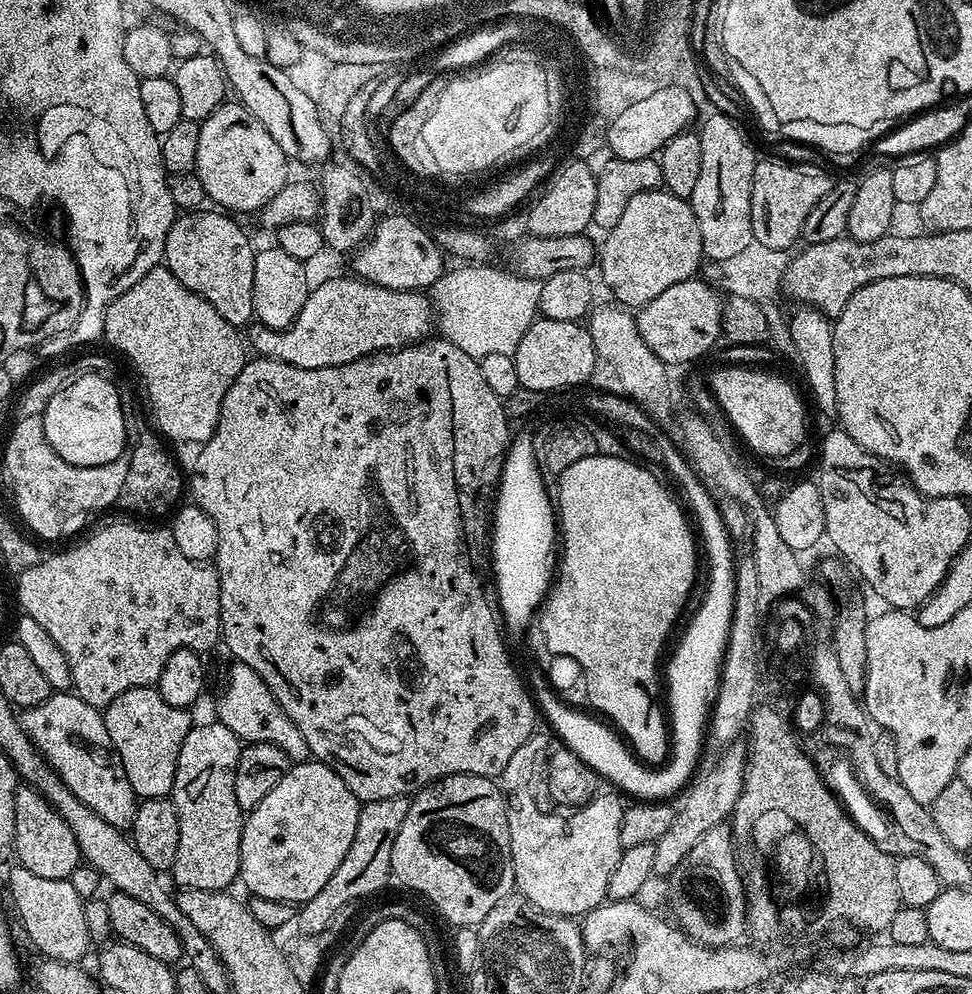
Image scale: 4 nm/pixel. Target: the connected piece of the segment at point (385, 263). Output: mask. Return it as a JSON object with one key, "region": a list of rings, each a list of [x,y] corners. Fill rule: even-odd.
{"region":[[[388,216],[385,220],[383,217],[373,228],[371,236],[360,245],[352,258],[353,269],[351,268],[351,271],[359,279],[367,280],[369,284],[377,284],[383,288],[398,290],[399,292],[431,289],[432,284],[438,282],[438,278],[442,278],[446,274],[446,267],[444,268],[445,252],[435,244],[434,238],[431,237],[429,229],[425,225],[415,224],[408,216]]]}

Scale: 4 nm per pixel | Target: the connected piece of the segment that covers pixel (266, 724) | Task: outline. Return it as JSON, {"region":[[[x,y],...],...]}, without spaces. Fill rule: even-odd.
{"region":[[[239,662],[229,663],[228,685],[220,692],[220,701],[216,704],[215,719],[226,726],[244,744],[273,744],[278,746],[289,761],[303,762],[309,759],[306,738],[302,738],[302,730],[290,722],[290,718],[278,706],[274,694],[270,694],[270,686],[262,682],[262,678],[250,666]]]}

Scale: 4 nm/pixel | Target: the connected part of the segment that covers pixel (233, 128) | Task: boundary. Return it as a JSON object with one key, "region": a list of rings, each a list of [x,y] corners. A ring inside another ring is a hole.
{"region":[[[239,102],[221,104],[218,110],[214,110],[214,114],[207,116],[200,124],[195,173],[202,182],[202,186],[206,186],[208,200],[229,213],[259,213],[260,209],[266,206],[266,202],[270,202],[270,198],[274,198],[274,194],[278,194],[278,190],[282,190],[282,186],[288,183],[290,179],[288,167],[290,167],[290,161],[282,150],[282,146],[278,146],[278,142],[270,138],[266,126],[262,126],[262,122],[258,122],[258,118],[254,118],[254,114],[250,114],[250,110],[246,110]]]}

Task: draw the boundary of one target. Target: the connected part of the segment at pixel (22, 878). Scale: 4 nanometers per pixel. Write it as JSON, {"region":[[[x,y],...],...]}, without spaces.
{"region":[[[19,866],[13,868],[8,876],[8,892],[29,942],[40,951],[41,957],[49,960],[61,960],[67,964],[83,961],[88,947],[94,944],[86,926],[85,897],[74,890],[71,879],[38,878],[38,874],[30,874],[30,870]]]}

